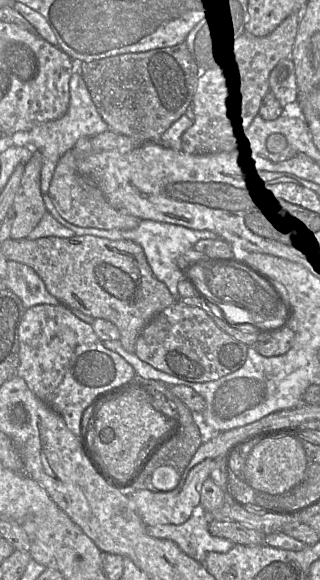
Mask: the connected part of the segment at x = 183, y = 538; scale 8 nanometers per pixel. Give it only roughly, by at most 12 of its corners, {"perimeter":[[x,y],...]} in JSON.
{"perimeter":[[200,504],[181,525],[147,527],[154,538],[175,542],[203,563],[209,552],[235,544],[209,533],[210,516]]}

